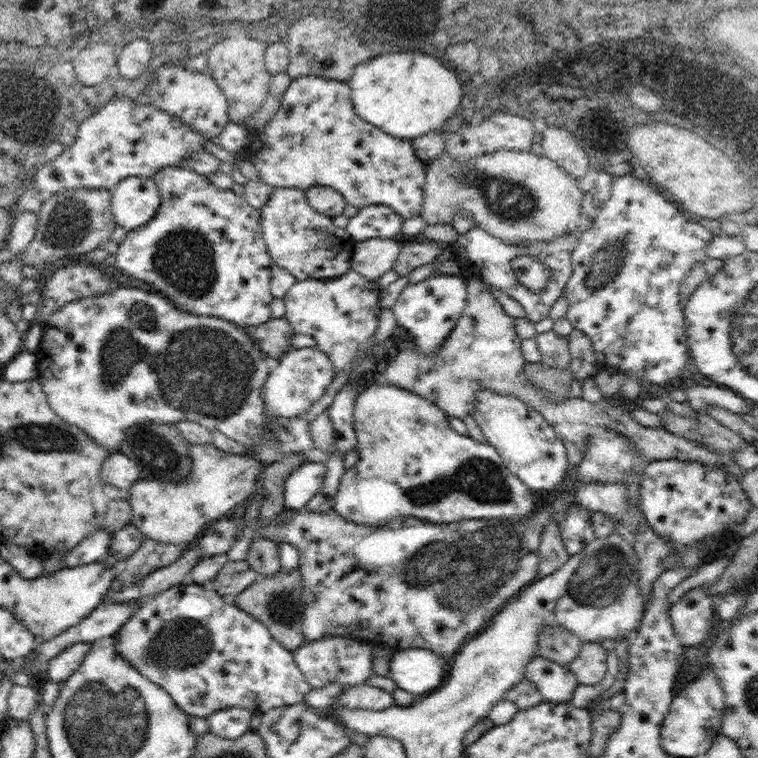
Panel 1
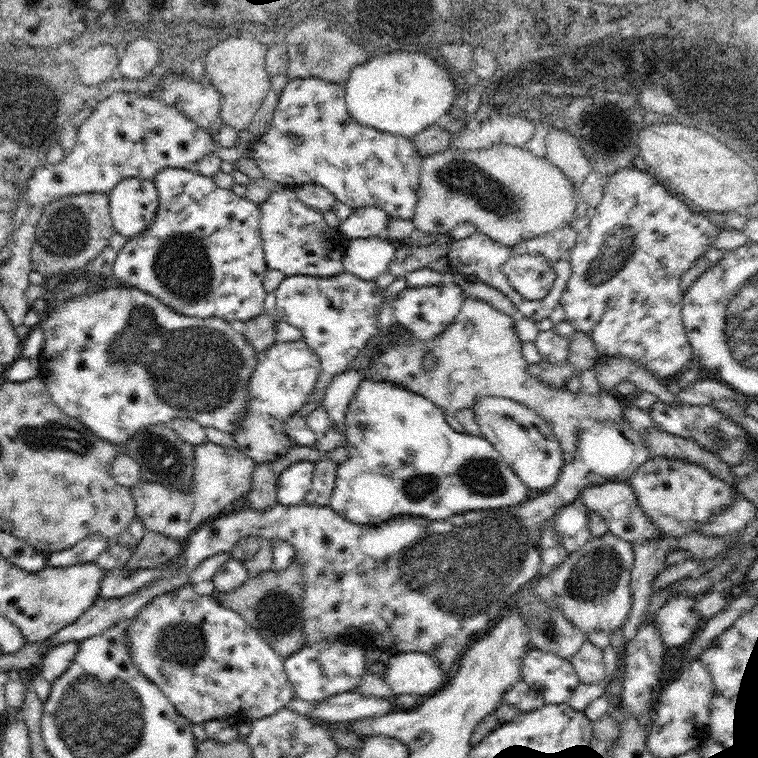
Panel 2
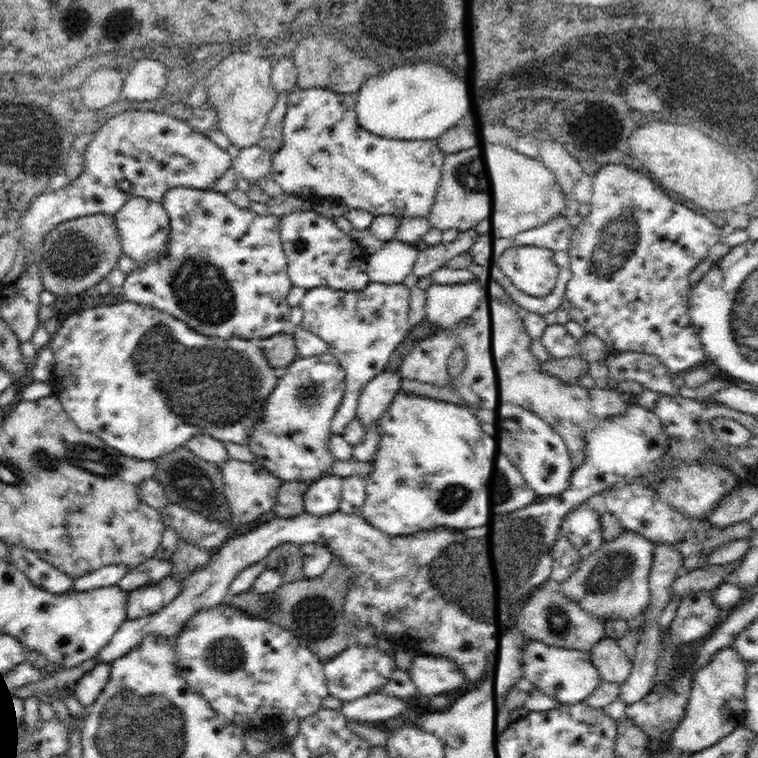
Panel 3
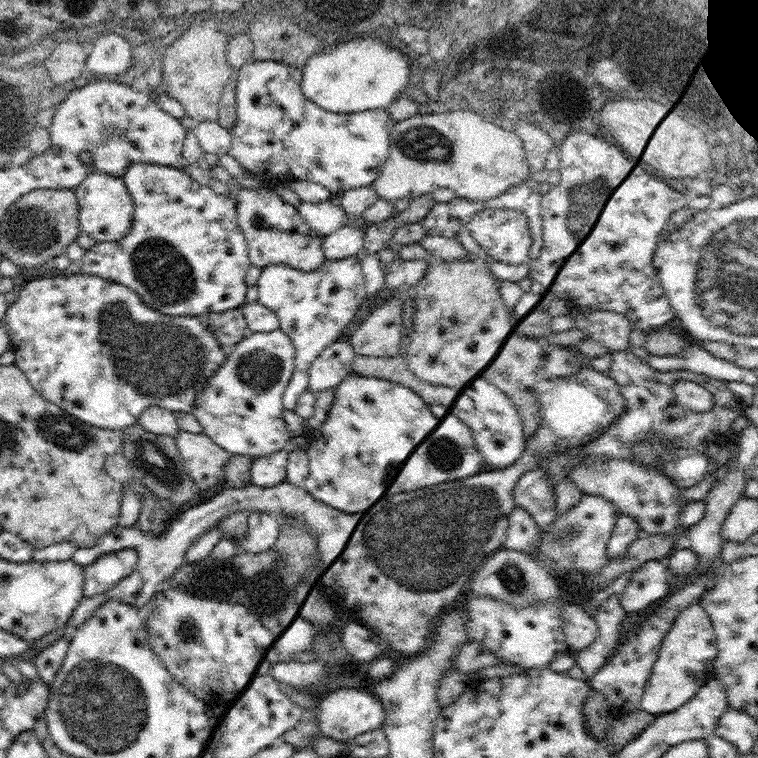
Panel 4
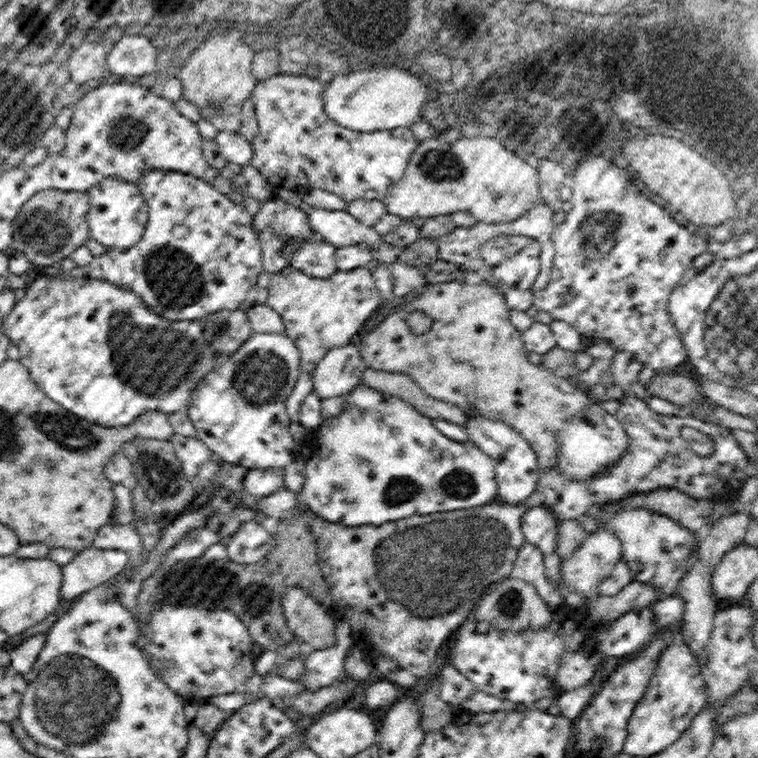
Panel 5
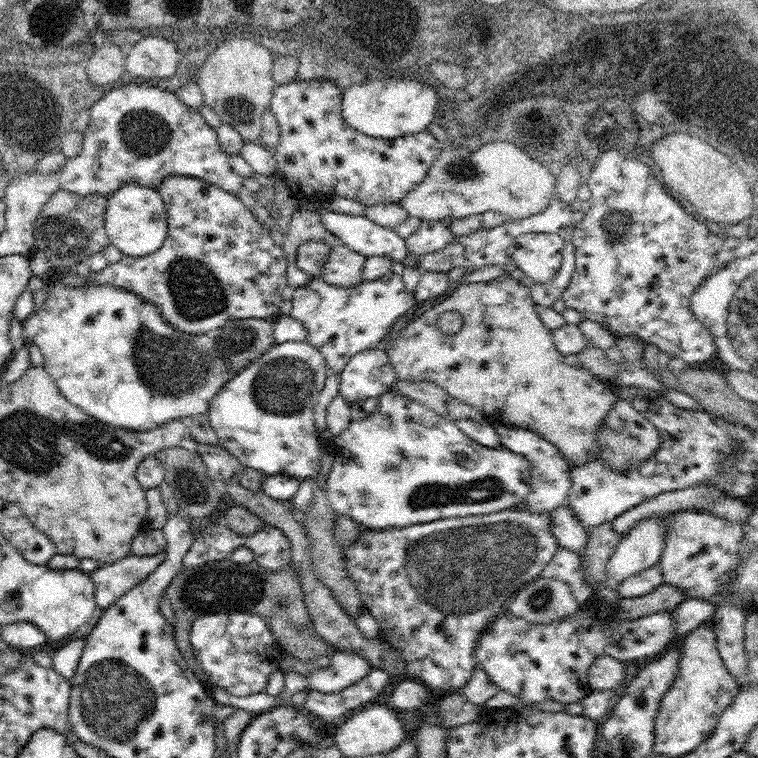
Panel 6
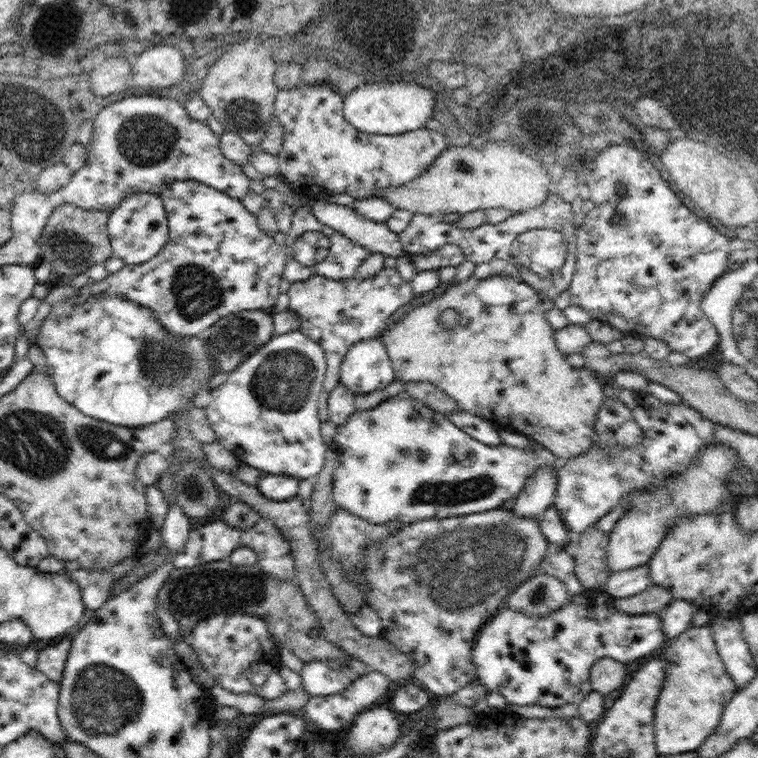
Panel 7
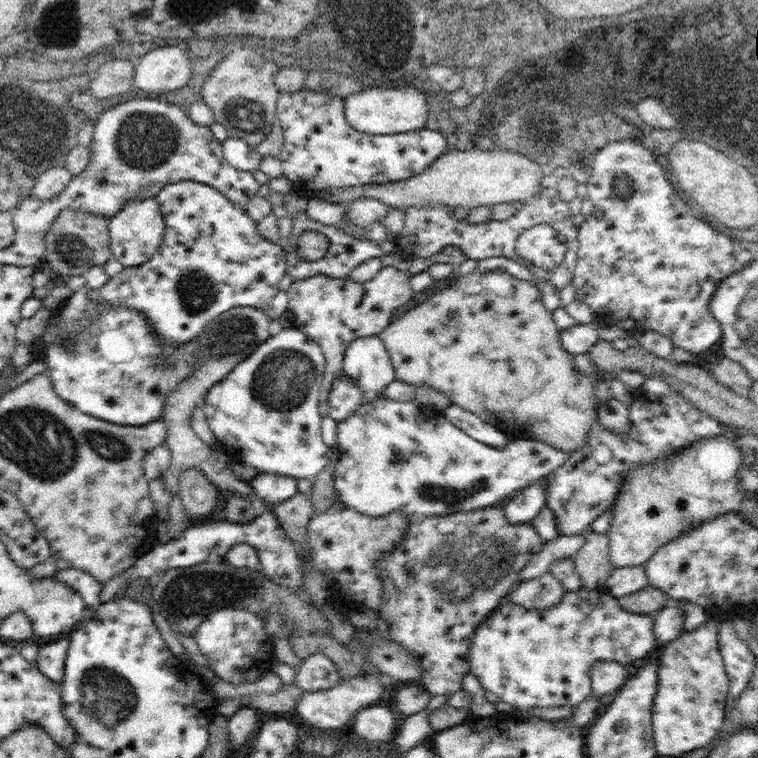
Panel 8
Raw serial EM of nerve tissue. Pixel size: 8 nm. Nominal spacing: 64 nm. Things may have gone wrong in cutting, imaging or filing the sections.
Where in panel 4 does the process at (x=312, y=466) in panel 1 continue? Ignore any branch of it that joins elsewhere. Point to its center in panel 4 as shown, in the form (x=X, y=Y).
(x=266, y=472)

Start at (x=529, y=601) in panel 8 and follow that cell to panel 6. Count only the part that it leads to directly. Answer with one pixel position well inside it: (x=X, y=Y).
(x=546, y=601)

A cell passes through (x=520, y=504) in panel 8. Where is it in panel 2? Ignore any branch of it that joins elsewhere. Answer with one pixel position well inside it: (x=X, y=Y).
(x=527, y=445)

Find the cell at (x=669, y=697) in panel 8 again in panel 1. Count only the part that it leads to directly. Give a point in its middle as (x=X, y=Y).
(x=695, y=720)

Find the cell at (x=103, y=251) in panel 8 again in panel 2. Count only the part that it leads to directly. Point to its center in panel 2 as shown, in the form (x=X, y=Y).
(x=71, y=233)

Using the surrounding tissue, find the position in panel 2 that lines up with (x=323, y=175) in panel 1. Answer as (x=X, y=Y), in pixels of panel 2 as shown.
(x=317, y=174)

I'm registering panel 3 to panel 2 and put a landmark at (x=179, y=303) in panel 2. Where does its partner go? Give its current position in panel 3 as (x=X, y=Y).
(x=196, y=321)

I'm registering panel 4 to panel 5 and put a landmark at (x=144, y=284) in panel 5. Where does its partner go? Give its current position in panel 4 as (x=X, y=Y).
(x=135, y=281)

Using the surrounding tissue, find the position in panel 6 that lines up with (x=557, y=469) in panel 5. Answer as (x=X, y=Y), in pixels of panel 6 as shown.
(x=592, y=471)

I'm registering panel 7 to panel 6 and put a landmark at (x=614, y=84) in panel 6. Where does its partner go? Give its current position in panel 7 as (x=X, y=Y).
(x=614, y=86)

